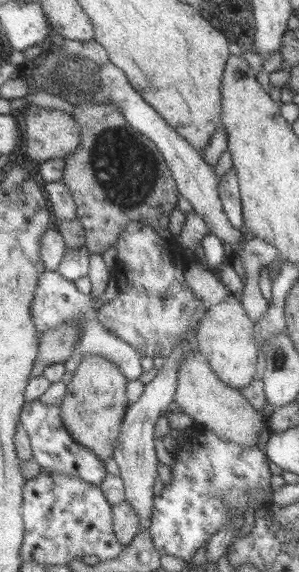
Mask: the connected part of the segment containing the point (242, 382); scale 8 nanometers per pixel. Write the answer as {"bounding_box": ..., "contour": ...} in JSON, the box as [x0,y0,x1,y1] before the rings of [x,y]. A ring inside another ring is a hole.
{"bounding_box":[196,294,259,389],"contour":[[[233,294],[227,295],[223,302],[208,307],[196,326],[197,350],[207,359],[210,369],[234,389],[247,386],[254,378],[259,352],[254,343],[253,327],[252,320]]]}

